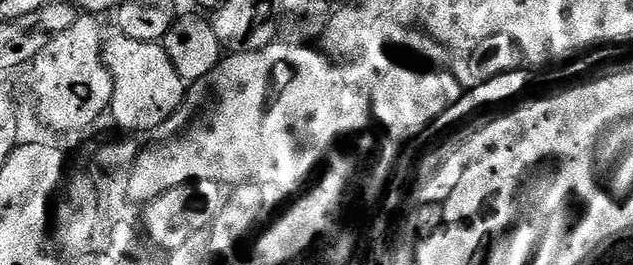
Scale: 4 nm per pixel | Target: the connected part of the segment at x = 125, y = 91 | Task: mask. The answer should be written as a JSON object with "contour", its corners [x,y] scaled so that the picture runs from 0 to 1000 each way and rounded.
{"contour":[[[169,136],[161,177],[161,223],[180,317],[172,438],[182,475],[207,487],[212,502],[250,487],[294,377],[295,309],[288,302],[278,253],[272,253],[272,223],[265,223],[261,181],[251,158],[179,136]]]}

